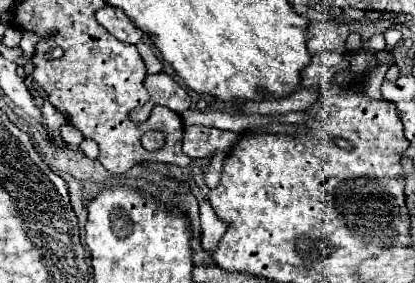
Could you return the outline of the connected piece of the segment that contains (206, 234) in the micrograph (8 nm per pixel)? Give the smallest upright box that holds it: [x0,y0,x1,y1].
[197,189,225,251]

